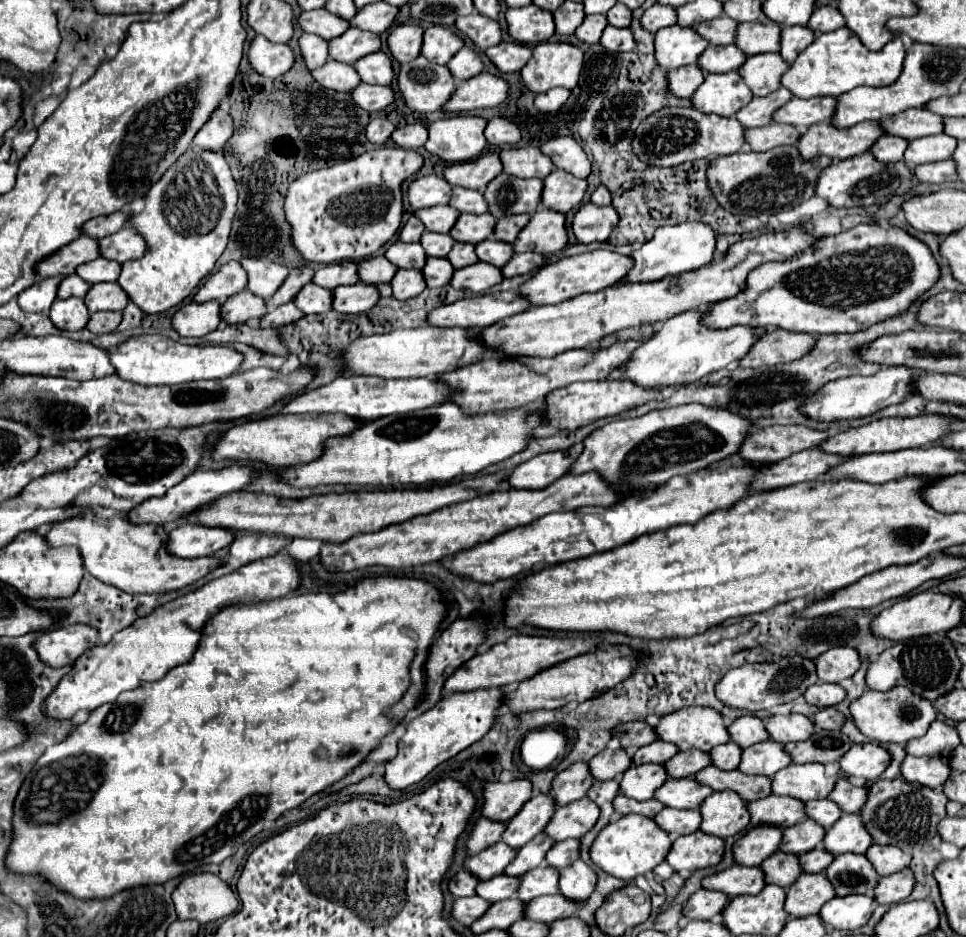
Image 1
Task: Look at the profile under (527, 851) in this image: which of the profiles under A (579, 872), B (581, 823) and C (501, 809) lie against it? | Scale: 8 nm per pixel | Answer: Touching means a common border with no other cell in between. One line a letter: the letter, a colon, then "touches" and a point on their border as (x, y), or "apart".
A: apart
B: touches (550, 836)
C: apart

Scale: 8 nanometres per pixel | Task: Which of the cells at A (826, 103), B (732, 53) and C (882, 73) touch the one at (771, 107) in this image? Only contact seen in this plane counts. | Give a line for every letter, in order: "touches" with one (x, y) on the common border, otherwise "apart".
A: touches (780, 108)
B: apart
C: touches (788, 90)

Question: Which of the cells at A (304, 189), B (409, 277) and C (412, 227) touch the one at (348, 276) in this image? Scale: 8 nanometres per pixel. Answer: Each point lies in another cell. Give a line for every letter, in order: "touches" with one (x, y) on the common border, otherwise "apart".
A: touches (337, 261)
B: apart
C: apart

